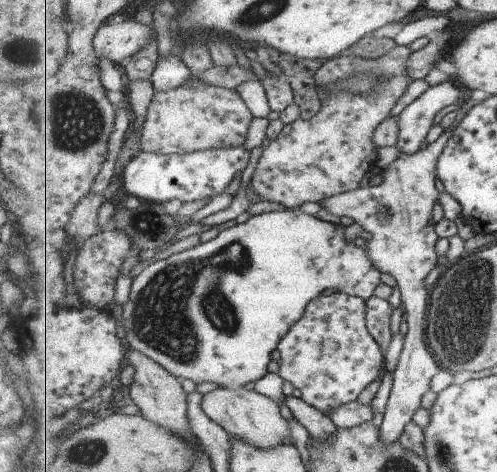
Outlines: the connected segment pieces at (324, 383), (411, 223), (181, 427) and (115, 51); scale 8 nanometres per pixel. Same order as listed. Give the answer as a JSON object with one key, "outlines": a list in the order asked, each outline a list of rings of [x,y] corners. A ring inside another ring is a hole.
{"outlines":[[[[347,293],[322,294],[309,304],[306,314],[291,327],[278,346],[279,375],[300,390],[300,398],[330,418],[332,409],[354,403],[385,367],[385,353],[369,330],[364,298]]],[[[446,128],[425,149],[412,155],[401,152],[396,161],[382,170],[384,181],[381,185],[370,183],[367,187],[359,187],[319,202],[325,210],[352,218],[372,234],[369,241],[361,243],[377,270],[394,278],[400,292],[400,302],[406,312],[404,347],[399,364],[393,372],[393,390],[380,426],[380,442],[383,445],[392,445],[399,440],[405,426],[422,407],[423,397],[431,390],[431,380],[443,369],[437,364],[426,337],[431,304],[431,289],[427,286],[426,278],[437,268],[435,264],[439,258],[439,238],[435,234],[436,223],[433,222],[433,208],[439,202],[439,190],[435,182],[438,177],[438,160],[453,133],[454,130]]],[[[135,349],[128,353],[128,355],[126,353],[126,363],[130,363],[134,368],[133,382],[129,386],[129,397],[141,410],[142,415],[150,421],[171,429],[178,435],[183,435],[186,439],[191,439],[194,443],[198,442],[190,426],[187,393],[185,393],[183,386],[181,386],[181,380],[173,376],[158,362],[150,359],[146,354]]],[[[118,17],[105,21],[94,36],[94,47],[97,56],[102,61],[113,64],[125,64],[136,52],[139,52],[151,39],[155,39],[156,27],[146,27],[134,18],[120,20]]]]}

